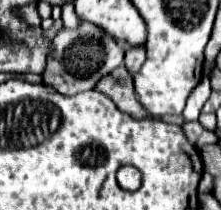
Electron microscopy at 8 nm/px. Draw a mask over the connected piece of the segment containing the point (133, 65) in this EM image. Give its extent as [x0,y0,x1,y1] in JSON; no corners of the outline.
[126,47,146,75]

